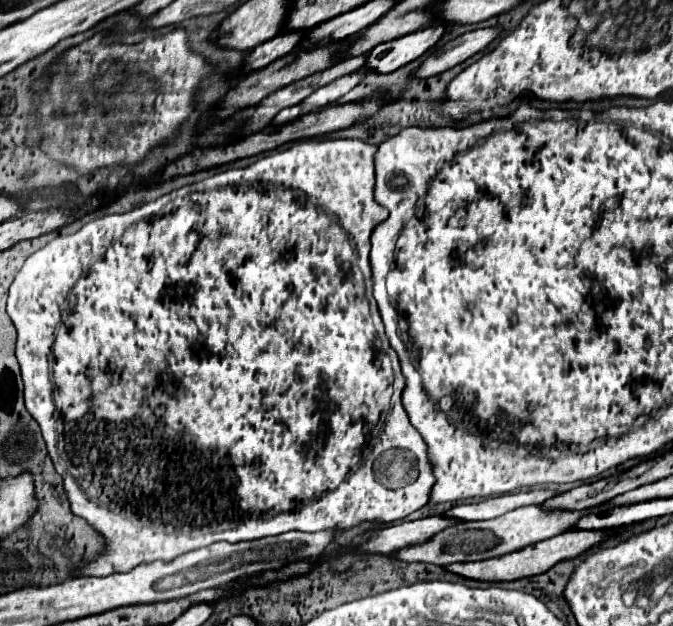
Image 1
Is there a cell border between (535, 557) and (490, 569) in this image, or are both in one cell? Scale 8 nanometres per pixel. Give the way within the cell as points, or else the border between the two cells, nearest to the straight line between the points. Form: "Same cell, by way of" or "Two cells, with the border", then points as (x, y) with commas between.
Same cell, by way of (514, 561)

